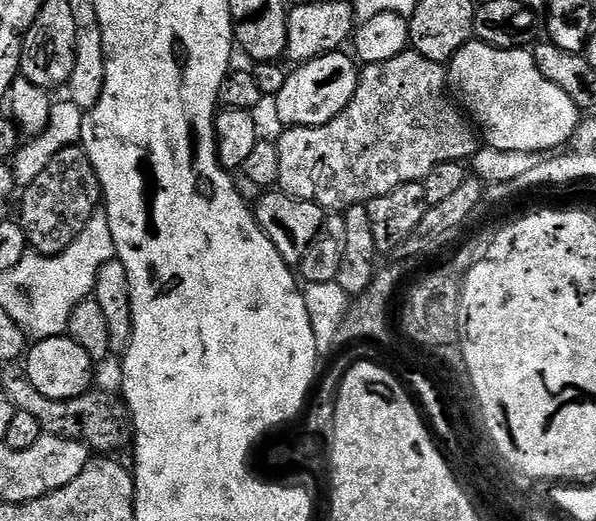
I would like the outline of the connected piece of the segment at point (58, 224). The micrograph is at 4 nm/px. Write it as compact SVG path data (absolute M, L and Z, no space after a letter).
M77 145L59 151L22 195L19 222L26 233L28 246L41 255L57 255L64 251L83 231L101 201L92 163Z

